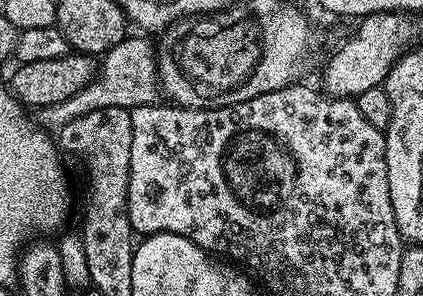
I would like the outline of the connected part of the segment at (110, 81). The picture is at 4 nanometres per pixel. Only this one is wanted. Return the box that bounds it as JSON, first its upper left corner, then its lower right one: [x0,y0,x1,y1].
[39,36,159,128]

